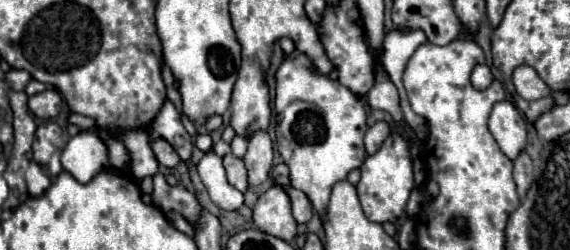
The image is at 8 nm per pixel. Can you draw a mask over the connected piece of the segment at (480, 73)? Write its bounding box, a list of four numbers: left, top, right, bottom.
[470,64,492,90]

